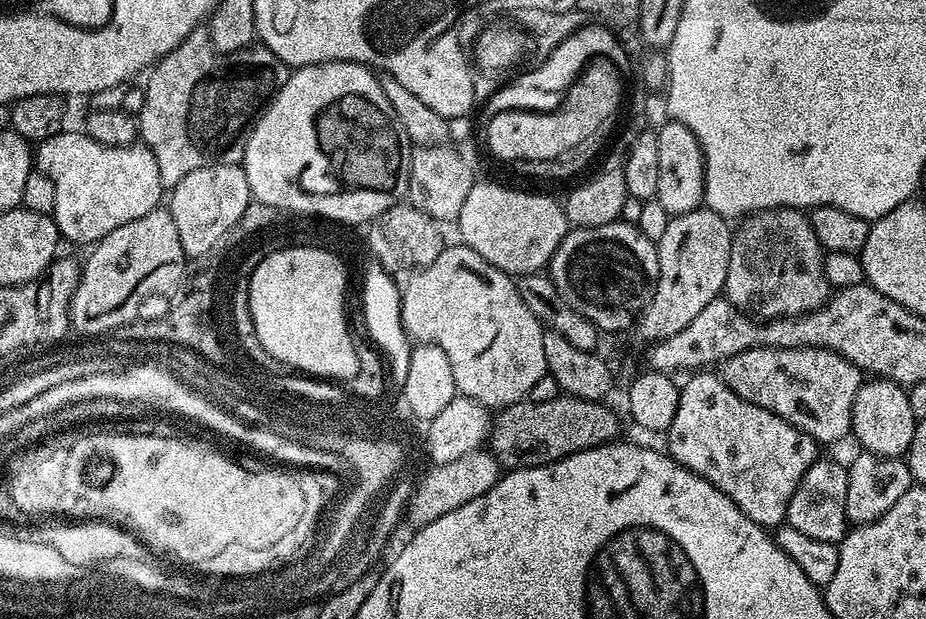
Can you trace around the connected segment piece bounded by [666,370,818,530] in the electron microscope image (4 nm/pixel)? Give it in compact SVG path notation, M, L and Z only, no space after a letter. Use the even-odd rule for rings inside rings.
M700 370L685 380L688 381L680 384L674 422L670 422L666 433L667 455L722 490L722 494L730 497L734 506L738 506L738 510L742 510L742 514L755 524L769 530L781 527L788 519L788 503L794 490L798 490L798 482L802 482L802 474L806 474L806 470L810 470L812 463L818 459L816 441L778 414L738 398L738 394L734 394L734 390L730 390L730 386L726 386L715 371Z

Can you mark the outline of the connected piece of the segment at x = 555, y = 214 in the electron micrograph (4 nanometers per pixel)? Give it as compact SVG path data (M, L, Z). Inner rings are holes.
M476 182L466 196L460 217L459 239L472 248L495 268L519 278L527 272L547 269L570 225L561 201L539 196L536 192L519 192L516 188L503 188L500 184Z

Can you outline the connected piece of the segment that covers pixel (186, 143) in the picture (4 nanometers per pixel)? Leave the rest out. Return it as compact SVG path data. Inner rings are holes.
M204 26L193 30L173 52L166 54L161 60L157 60L151 71L147 73L148 84L143 85L144 101L142 102L142 110L138 114L138 136L144 147L150 149L154 154L154 162L158 162L160 182L165 189L171 190L178 182L182 182L182 178L186 178L186 174L191 174L193 170L202 170L202 166L240 164L244 159L244 151L248 145L248 133L256 129L256 124L262 113L268 109L272 99L280 93L282 86L286 86L289 75L289 65L284 64L282 58L278 58L278 54L274 54L259 42L237 52L220 52L212 45L212 40L208 36L208 29Z

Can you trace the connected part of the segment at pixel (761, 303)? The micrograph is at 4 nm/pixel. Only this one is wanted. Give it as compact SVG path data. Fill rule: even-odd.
M763 208L761 212L751 213L739 221L740 229L737 227L732 234L732 245L730 246L730 266L726 266L726 282L724 283L723 295L739 312L743 312L761 321L777 320L783 316L804 316L808 312L818 310L828 302L830 285L824 273L825 249L820 247L818 238L812 229L811 219L798 208Z

